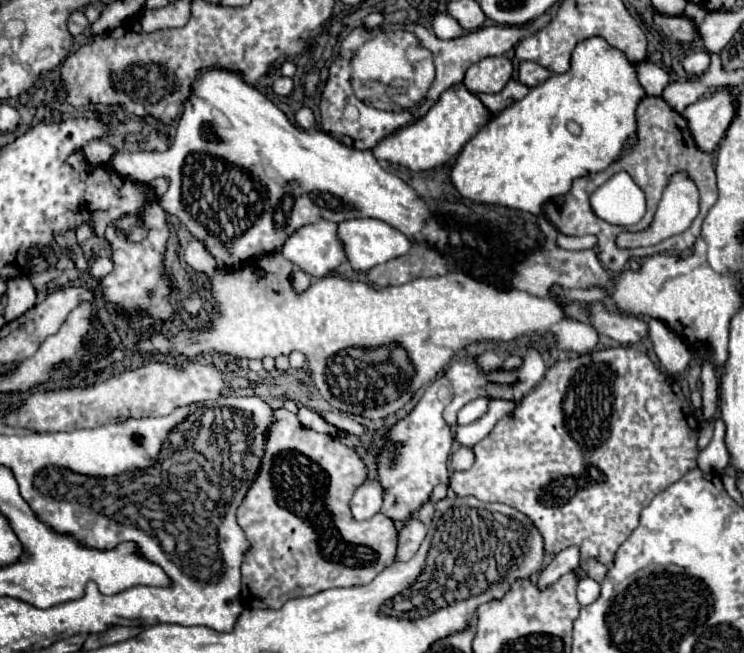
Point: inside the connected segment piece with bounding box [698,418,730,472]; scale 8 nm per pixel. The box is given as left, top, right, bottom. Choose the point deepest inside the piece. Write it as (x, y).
(714, 457)

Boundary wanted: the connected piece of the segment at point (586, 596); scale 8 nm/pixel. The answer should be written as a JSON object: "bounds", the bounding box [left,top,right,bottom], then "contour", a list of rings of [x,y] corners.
{"bounds":[578,578,600,606],"contour":[[[584,578],[584,580],[580,580],[580,584],[578,584],[578,602],[580,602],[582,606],[592,604],[598,596],[600,596],[600,592],[598,592],[598,584],[596,584],[592,578]]]}

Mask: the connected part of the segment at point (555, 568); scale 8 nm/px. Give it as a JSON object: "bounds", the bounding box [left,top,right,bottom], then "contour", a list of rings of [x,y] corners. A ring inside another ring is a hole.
{"bounds":[538,546,580,588],"contour":[[[568,546],[566,550],[558,552],[554,556],[554,560],[540,572],[538,576],[538,588],[546,588],[548,584],[556,582],[560,576],[568,574],[570,570],[574,570],[580,564],[580,550],[578,546]]]}

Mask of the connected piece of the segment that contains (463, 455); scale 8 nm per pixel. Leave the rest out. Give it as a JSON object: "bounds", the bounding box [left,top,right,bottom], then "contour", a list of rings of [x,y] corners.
{"bounds":[452,448,474,470],"contour":[[[456,448],[452,452],[452,468],[454,470],[468,470],[474,464],[474,452],[472,448]]]}

